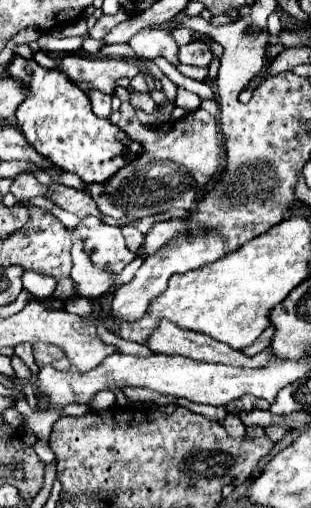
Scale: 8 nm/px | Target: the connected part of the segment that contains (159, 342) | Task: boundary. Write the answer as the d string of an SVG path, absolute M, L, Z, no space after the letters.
M162 319L160 325L150 333L146 347L152 353L188 355L188 357L196 357L200 361L224 361L224 363L240 365L240 367L256 367L256 365L264 365L264 361L268 361L268 353L260 353L256 357L246 357L242 351L236 351L220 341L214 341L212 337L208 337L204 333L182 329L168 319Z

